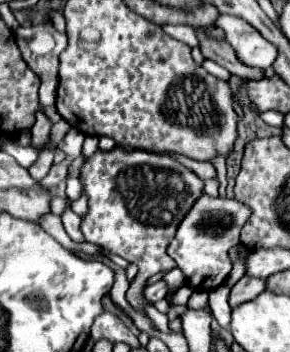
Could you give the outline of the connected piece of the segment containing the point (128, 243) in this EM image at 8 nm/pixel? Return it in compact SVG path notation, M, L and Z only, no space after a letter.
M117 147L107 152L97 151L89 157L79 171L79 180L89 201L89 213L81 223L81 231L89 243L105 247L139 267L127 299L133 307L143 309L143 303L147 303L143 297L147 279L175 267L175 261L165 249L173 241L189 207L203 195L203 181L169 155L141 149L117 151Z

